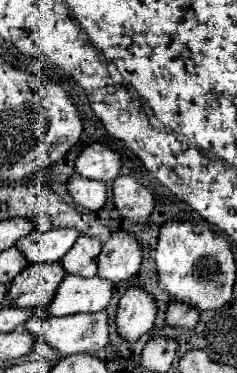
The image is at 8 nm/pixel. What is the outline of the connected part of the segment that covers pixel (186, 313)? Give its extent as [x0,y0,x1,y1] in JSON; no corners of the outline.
[166,300,200,328]

